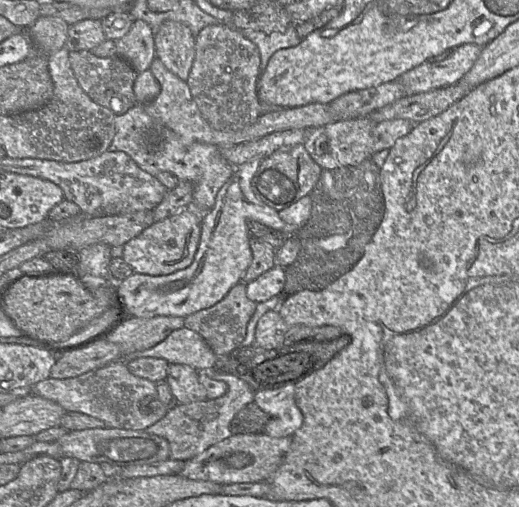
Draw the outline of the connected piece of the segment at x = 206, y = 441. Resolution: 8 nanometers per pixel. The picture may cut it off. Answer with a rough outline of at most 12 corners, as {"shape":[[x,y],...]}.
{"shape":[[232,374],[216,399],[178,404],[145,429],[190,460],[231,437],[232,419],[255,391]]}

